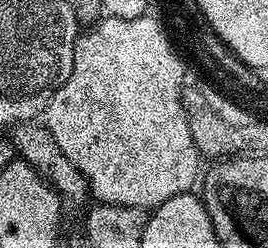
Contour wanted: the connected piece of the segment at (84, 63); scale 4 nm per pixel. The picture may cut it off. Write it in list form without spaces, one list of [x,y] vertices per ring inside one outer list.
[[[110,16],[102,17],[101,21],[94,22],[78,37],[75,44],[75,64],[71,68],[71,76],[67,76],[67,84],[51,96],[51,100],[45,106],[43,125],[55,138],[55,143],[71,162],[82,173],[88,182],[91,194],[97,197],[96,201],[111,206],[139,206],[142,208],[156,208],[162,206],[171,196],[190,193],[194,189],[193,181],[197,178],[197,161],[199,155],[197,146],[193,143],[193,133],[189,127],[189,121],[185,115],[185,109],[181,103],[181,90],[186,81],[181,78],[181,70],[177,70],[177,59],[182,55],[171,37],[170,31],[161,27],[151,16],[137,19],[119,19]]]

